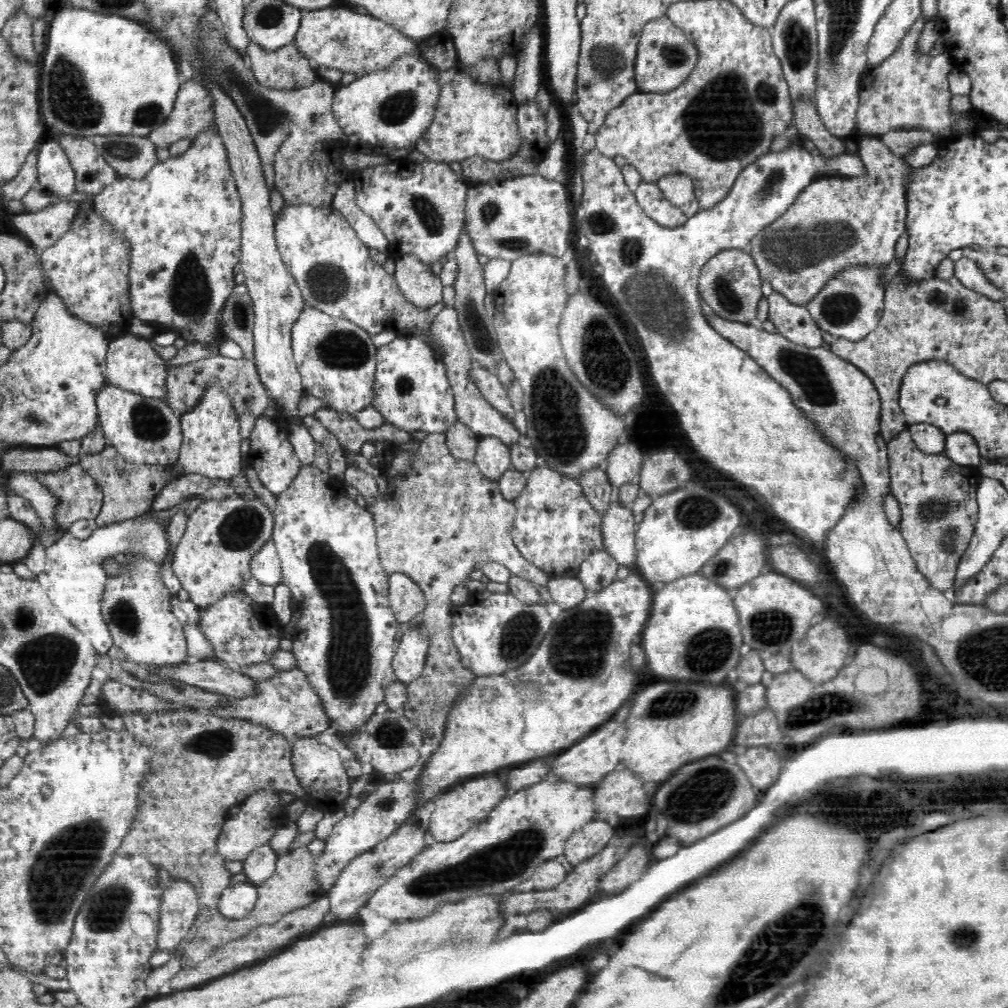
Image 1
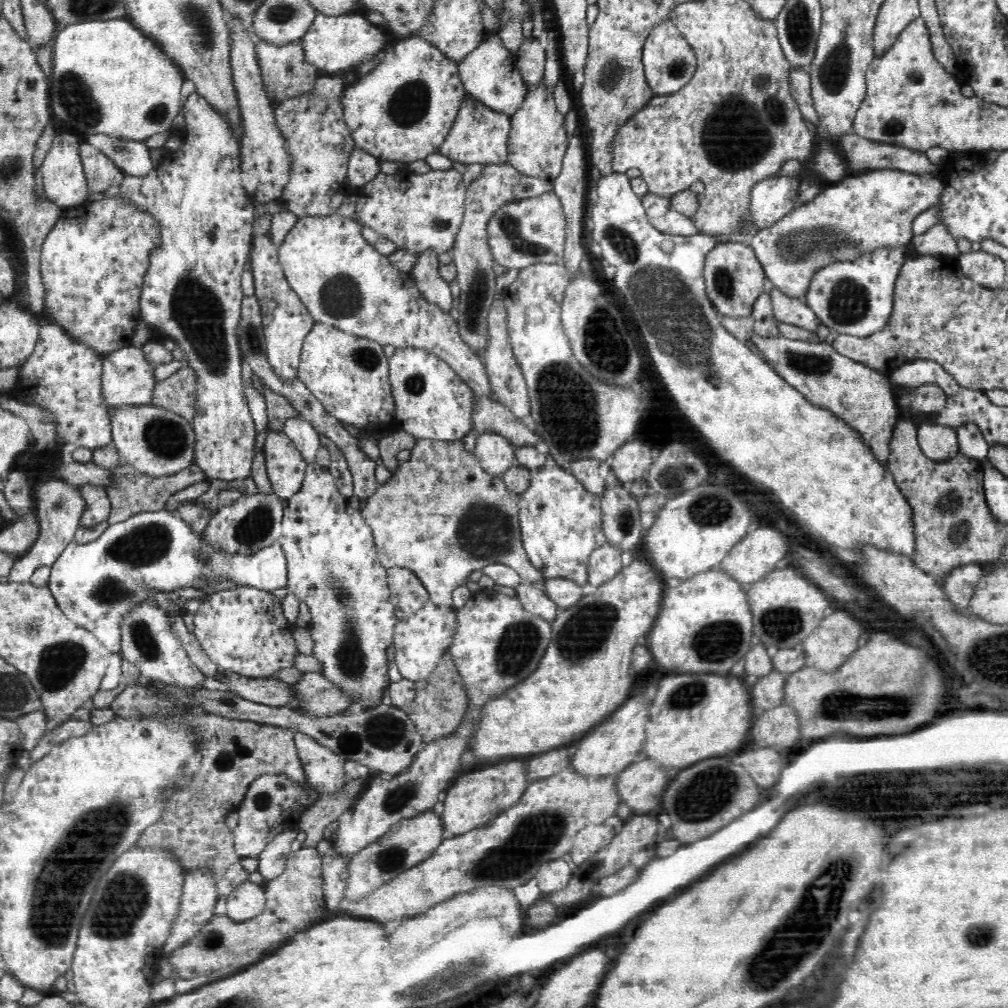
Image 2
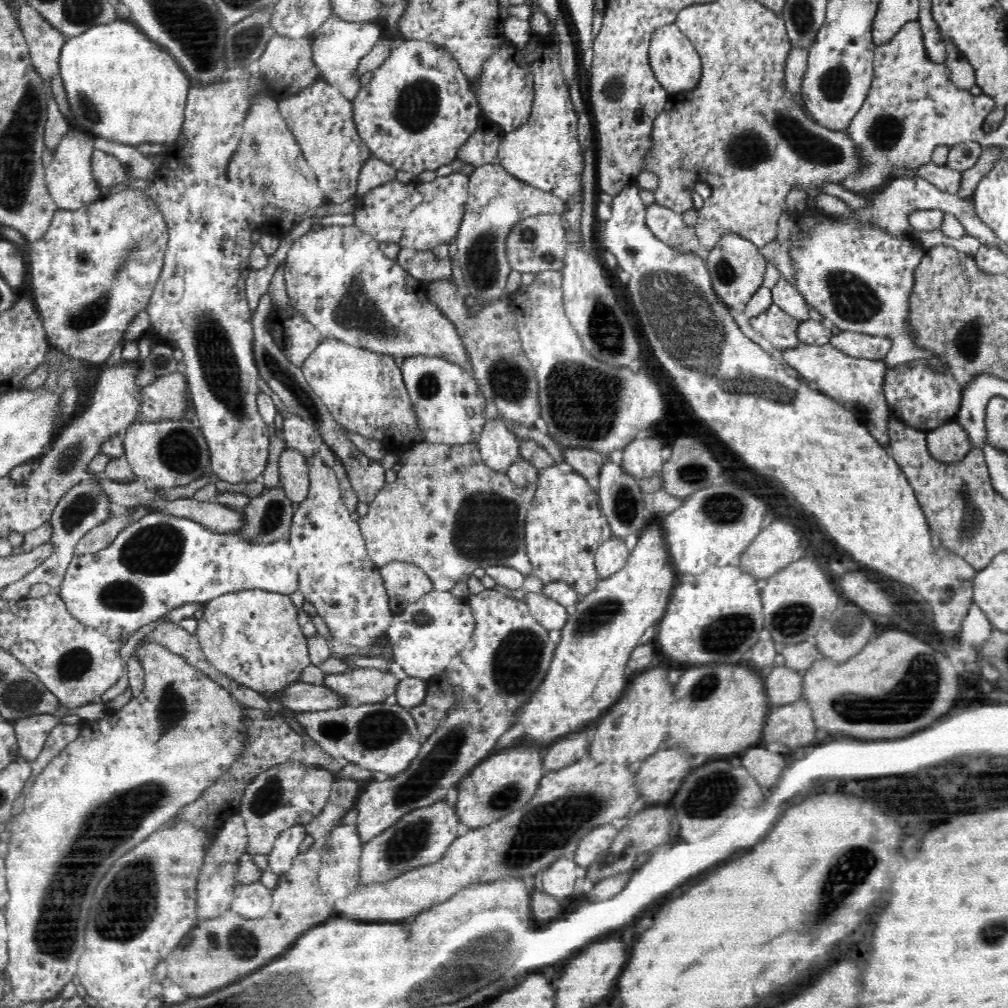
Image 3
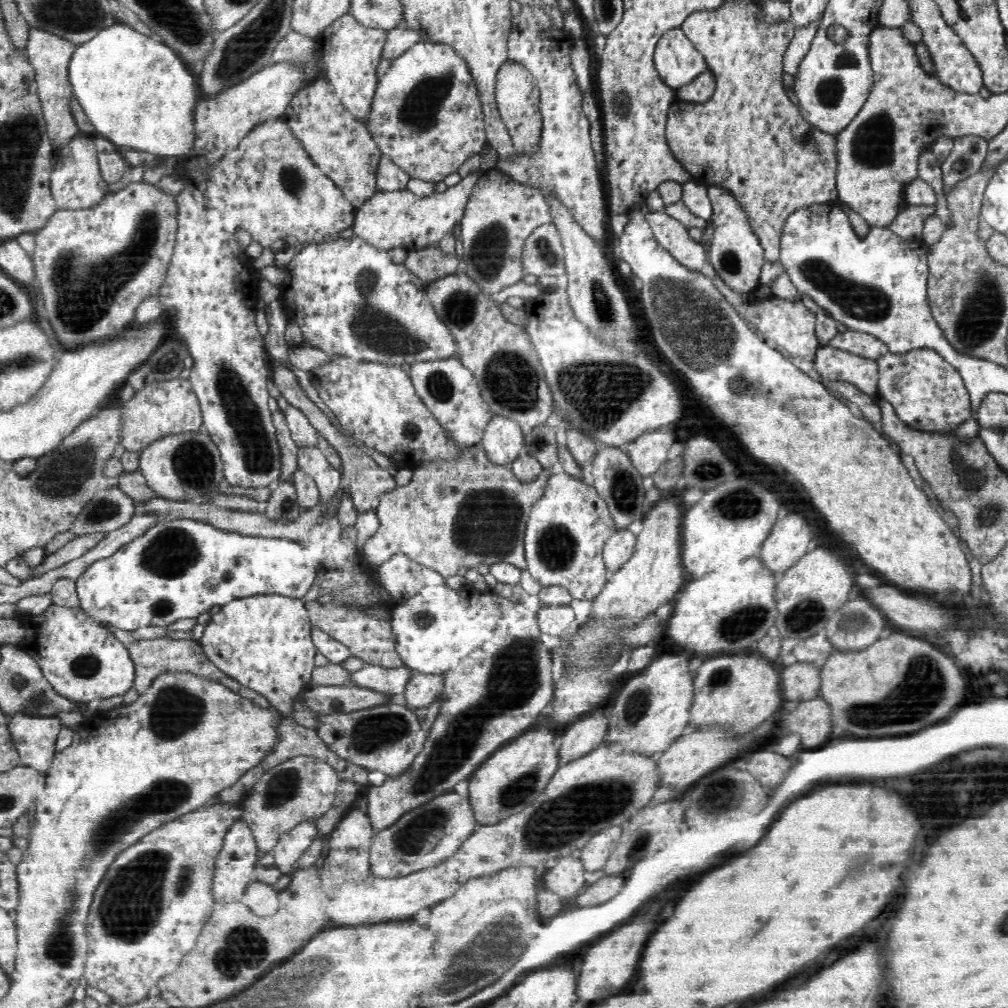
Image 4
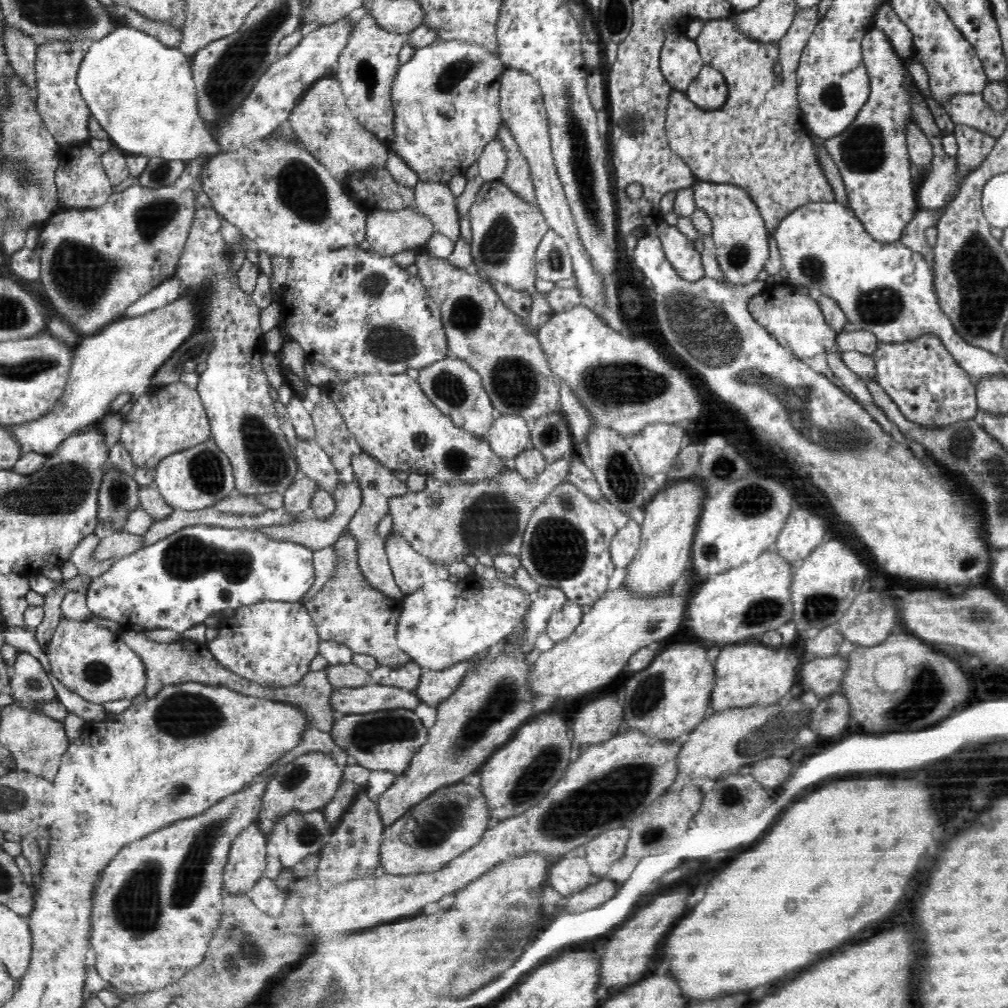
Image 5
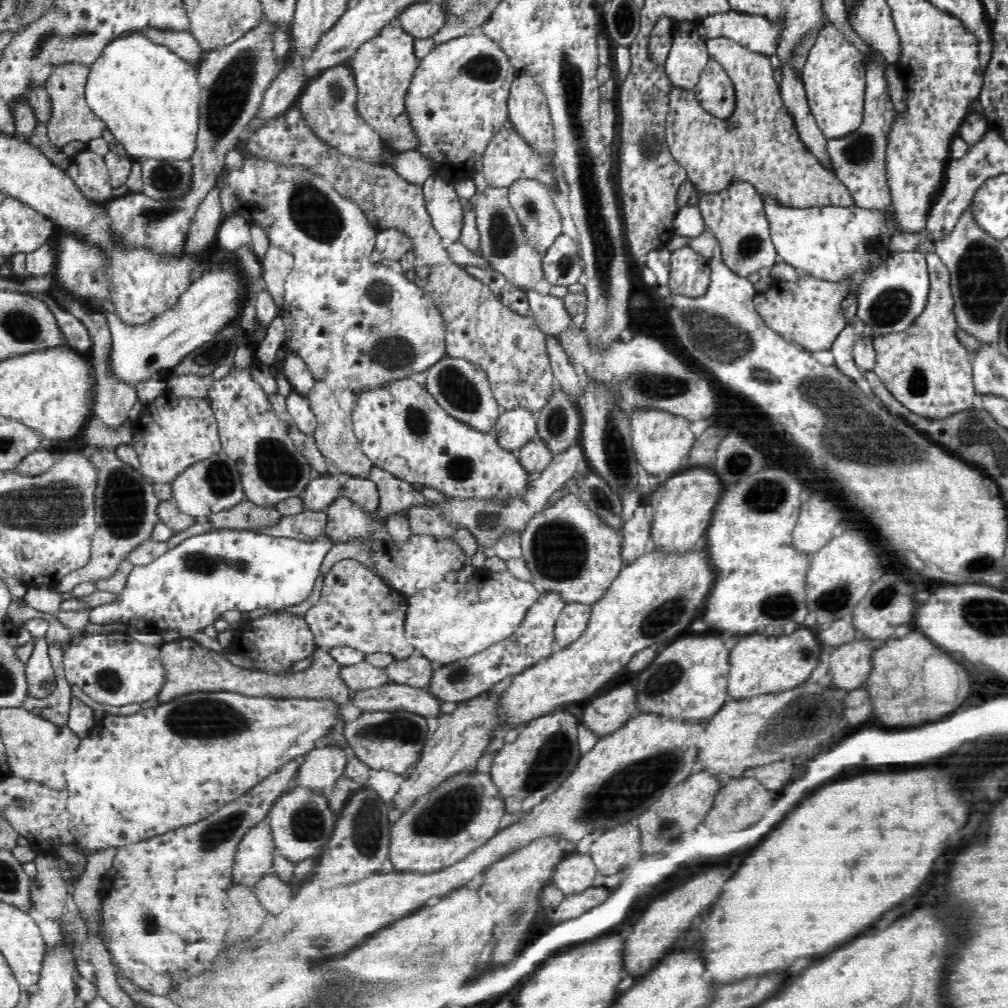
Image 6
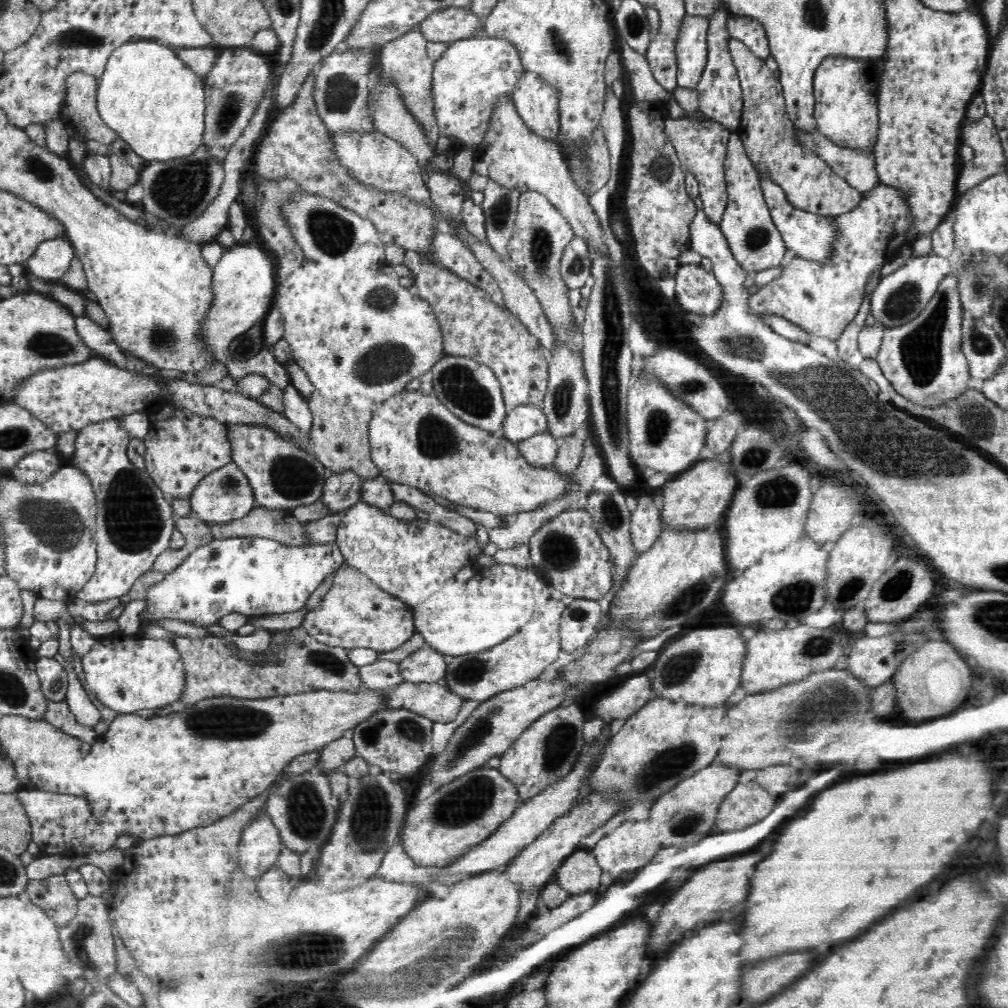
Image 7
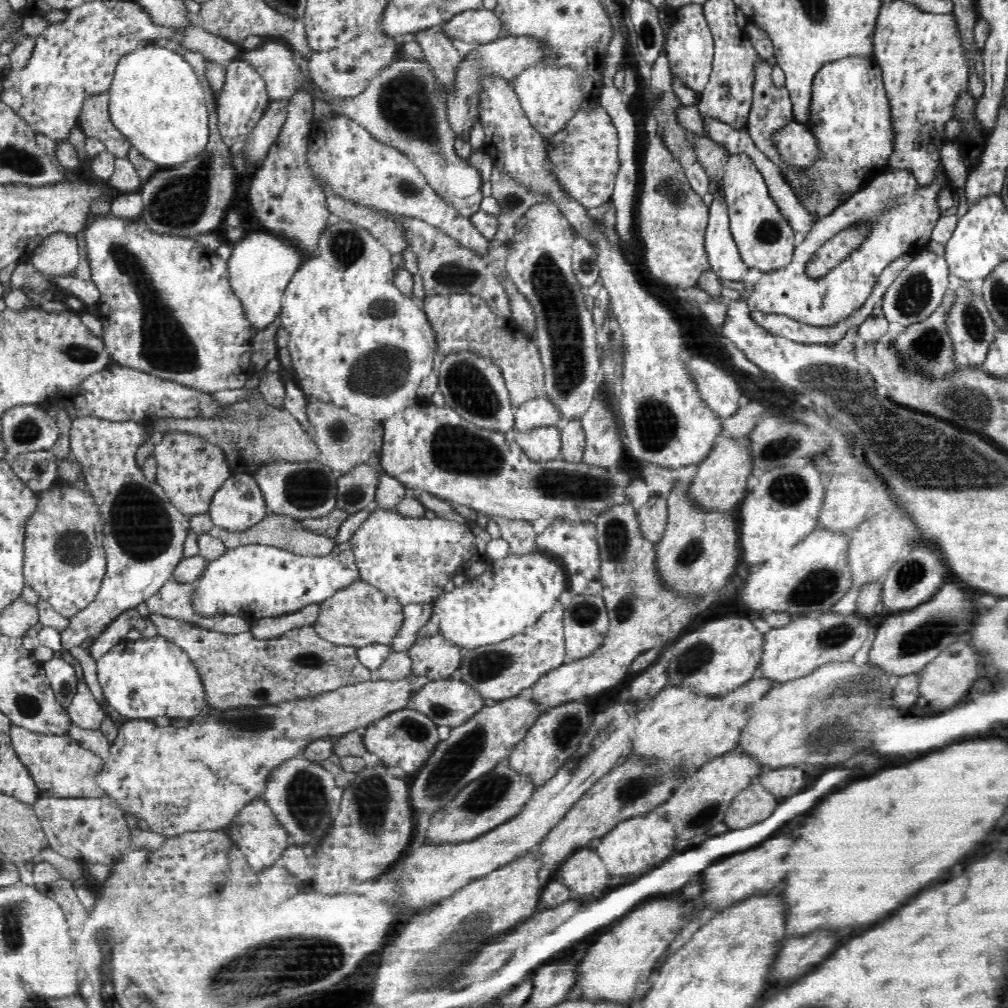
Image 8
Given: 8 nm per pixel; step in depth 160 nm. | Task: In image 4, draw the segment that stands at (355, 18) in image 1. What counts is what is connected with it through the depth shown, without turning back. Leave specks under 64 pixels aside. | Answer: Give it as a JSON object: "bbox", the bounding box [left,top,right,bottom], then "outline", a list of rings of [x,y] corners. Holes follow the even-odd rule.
{"bbox":[319,12,387,124],"outline":[[[348,12],[332,21],[330,26],[321,32],[319,42],[322,68],[327,80],[334,87],[335,94],[352,116],[366,124],[372,116],[371,104],[379,84],[376,68],[382,61],[387,30],[366,27]]]}

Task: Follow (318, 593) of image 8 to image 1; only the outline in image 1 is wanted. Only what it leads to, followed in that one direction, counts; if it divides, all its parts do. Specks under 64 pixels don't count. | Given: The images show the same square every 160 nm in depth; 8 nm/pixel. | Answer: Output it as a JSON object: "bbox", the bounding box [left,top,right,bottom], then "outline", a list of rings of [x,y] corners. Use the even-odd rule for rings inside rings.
{"bbox":[36,517,283,655],"outline":[[[134,517],[132,520],[124,519],[110,525],[97,527],[84,540],[76,538],[66,530],[54,544],[46,547],[45,567],[36,579],[59,612],[92,641],[92,646],[96,648],[99,655],[104,655],[113,648],[114,642],[102,615],[104,592],[108,588],[106,572],[100,566],[102,560],[108,560],[108,558],[112,560],[116,554],[134,552],[134,554],[150,556],[148,560],[156,566],[157,564],[172,566],[175,550],[176,548],[169,549],[166,532],[160,526],[160,522],[154,518],[136,520]],[[274,541],[266,542],[263,548],[253,555],[249,563],[249,572],[262,584],[274,586],[283,582],[281,562]]]}

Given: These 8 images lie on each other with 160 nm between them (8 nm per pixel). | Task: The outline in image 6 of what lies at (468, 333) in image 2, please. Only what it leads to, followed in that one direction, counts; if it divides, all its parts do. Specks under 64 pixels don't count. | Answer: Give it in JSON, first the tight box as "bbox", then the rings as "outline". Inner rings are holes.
{"bbox":[475,187,543,289],"outline":[[[487,187],[475,198],[476,227],[481,238],[478,253],[518,289],[535,289],[543,279],[542,256],[528,246],[524,229],[509,201],[507,188]]]}

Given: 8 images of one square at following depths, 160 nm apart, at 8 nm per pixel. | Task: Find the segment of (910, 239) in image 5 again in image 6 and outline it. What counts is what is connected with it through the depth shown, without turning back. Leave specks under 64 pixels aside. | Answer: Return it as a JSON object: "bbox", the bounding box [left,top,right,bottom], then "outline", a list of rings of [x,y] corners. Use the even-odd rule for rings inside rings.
{"bbox":[873,252,975,419],"outline":[[[935,252],[926,253],[925,258],[931,282],[924,312],[906,330],[874,337],[876,358],[873,371],[908,410],[922,418],[936,419],[972,407],[975,386],[971,356],[958,337],[948,267]]]}

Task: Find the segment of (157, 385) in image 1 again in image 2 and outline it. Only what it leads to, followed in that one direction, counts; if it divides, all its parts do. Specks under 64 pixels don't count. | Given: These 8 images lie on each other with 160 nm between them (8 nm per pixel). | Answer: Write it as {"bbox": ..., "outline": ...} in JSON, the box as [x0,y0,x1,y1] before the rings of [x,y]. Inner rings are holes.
{"bbox":[101,345,154,410],"outline":[[[135,345],[123,346],[114,353],[103,357],[101,374],[101,396],[108,410],[124,408],[128,405],[147,405],[152,402],[154,386],[154,365],[146,361],[143,348]]]}

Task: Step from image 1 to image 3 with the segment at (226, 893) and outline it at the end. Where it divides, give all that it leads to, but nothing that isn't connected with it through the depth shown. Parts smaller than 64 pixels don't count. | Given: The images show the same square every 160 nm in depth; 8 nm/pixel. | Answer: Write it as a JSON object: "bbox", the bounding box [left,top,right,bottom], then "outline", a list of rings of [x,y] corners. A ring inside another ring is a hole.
{"bbox":[230,881,272,919],"outline":[[[260,881],[250,884],[237,884],[230,910],[248,919],[266,916],[272,906],[272,889],[266,888]]]}

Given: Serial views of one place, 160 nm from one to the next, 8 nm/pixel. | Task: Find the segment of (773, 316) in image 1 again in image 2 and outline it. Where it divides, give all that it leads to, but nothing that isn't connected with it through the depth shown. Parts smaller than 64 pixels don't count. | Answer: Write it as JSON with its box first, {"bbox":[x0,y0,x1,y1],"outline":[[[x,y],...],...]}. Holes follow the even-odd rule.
{"bbox":[769,288,819,334],"outline":[[[778,288],[770,291],[769,295],[773,304],[773,314],[779,322],[794,324],[794,326],[808,330],[810,334],[816,334],[819,320],[804,298],[784,294],[784,291]]]}

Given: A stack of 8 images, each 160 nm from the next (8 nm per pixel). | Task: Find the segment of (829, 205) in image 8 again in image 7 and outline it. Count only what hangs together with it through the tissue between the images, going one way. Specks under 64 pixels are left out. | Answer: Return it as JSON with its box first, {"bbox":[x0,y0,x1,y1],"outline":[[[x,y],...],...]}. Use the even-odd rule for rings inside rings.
{"bbox":[813,56,880,155],"outline":[[[844,56],[822,61],[815,70],[813,82],[817,130],[842,149],[872,155],[879,133],[879,80],[880,74],[873,61]]]}

